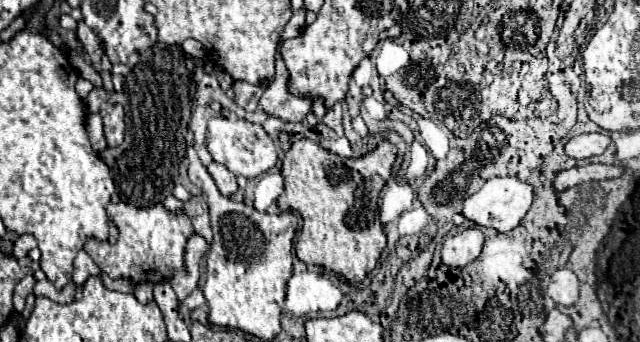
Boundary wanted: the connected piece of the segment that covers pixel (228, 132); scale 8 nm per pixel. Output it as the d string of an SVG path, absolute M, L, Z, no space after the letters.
M216 116L208 122L208 152L212 154L214 162L226 166L234 176L244 176L244 178L256 178L260 174L264 174L266 170L270 170L278 156L276 156L276 148L272 138L264 132L264 128L260 124L252 124L240 118L224 118L224 116Z

